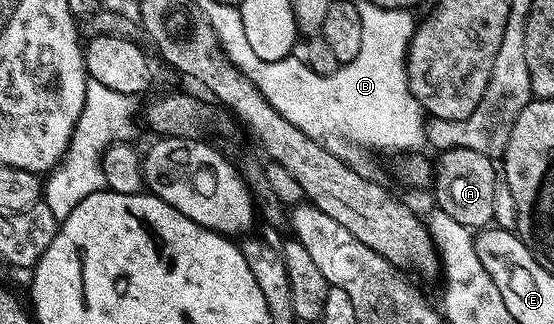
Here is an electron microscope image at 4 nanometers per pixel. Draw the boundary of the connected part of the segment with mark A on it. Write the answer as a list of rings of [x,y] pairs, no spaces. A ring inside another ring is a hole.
[[[457,147],[457,148],[448,148],[444,149],[443,151],[440,151],[438,153],[439,158],[436,157],[436,160],[434,161],[434,172],[433,172],[433,182],[432,182],[432,189],[435,190],[435,198],[438,202],[436,204],[438,206],[438,209],[442,212],[445,212],[448,214],[449,217],[453,218],[455,222],[459,222],[460,225],[465,226],[466,228],[470,230],[481,230],[485,227],[488,227],[489,225],[492,225],[494,223],[494,198],[495,198],[495,190],[496,186],[499,183],[499,170],[497,167],[497,170],[494,166],[496,164],[494,162],[494,159],[492,157],[489,157],[487,155],[481,155],[478,151],[475,150],[467,150],[465,147]]]

